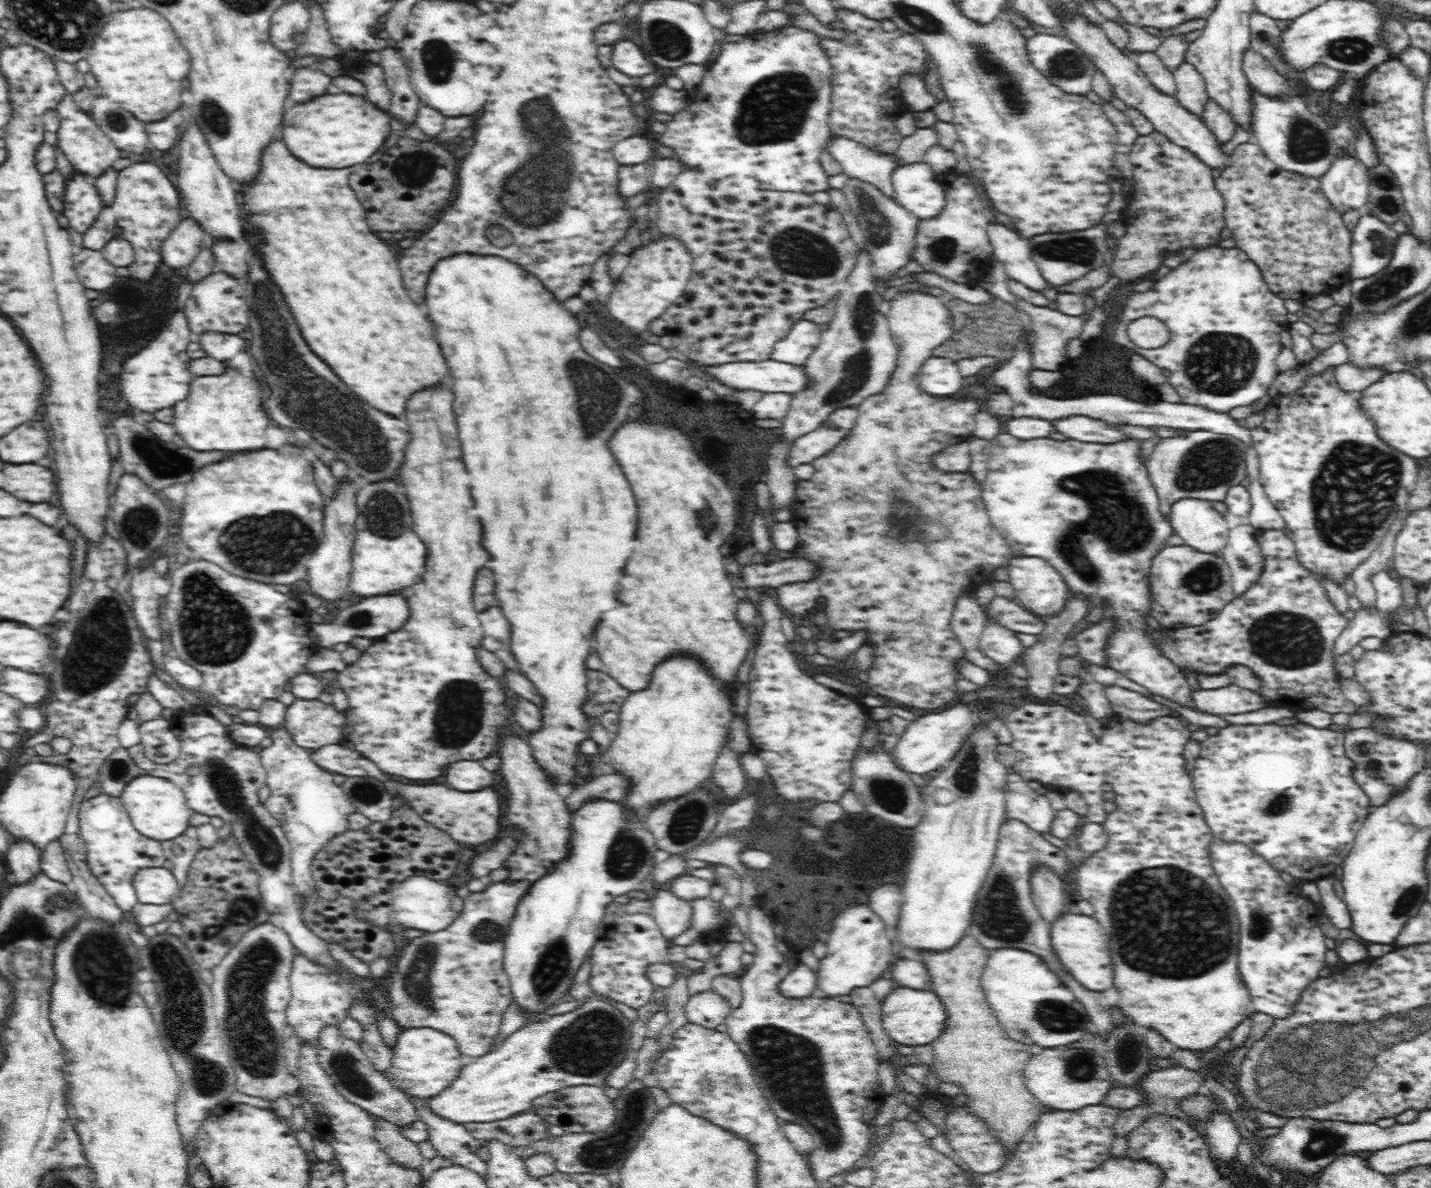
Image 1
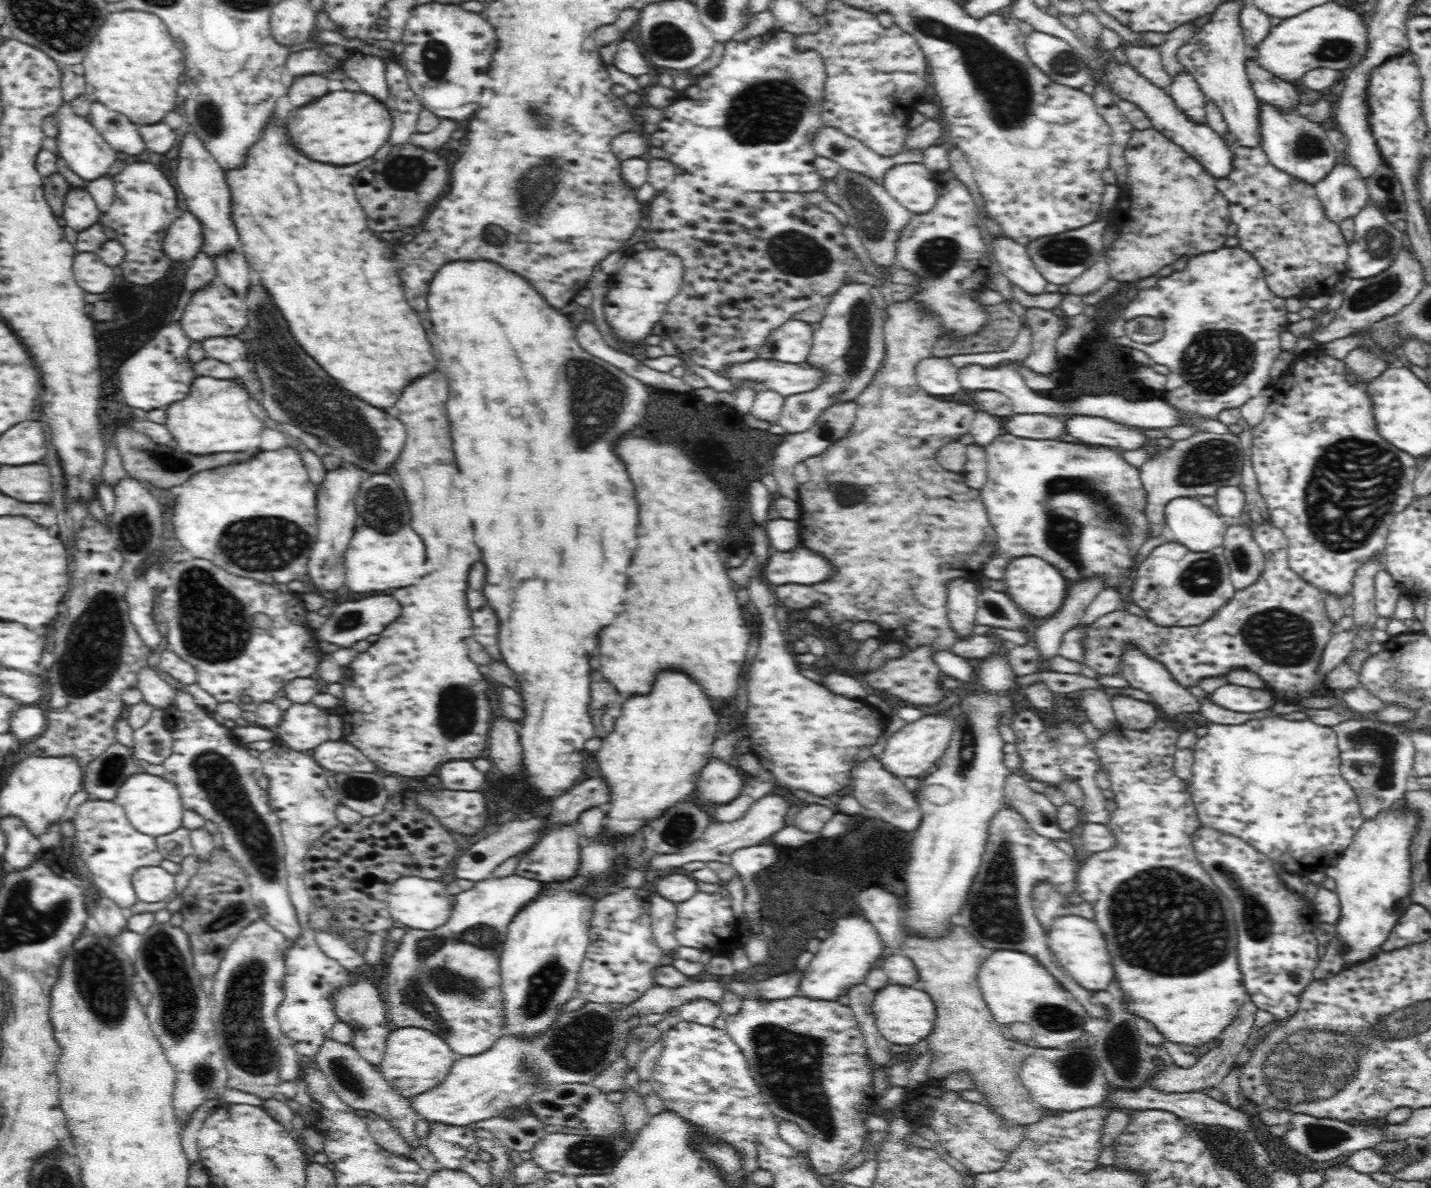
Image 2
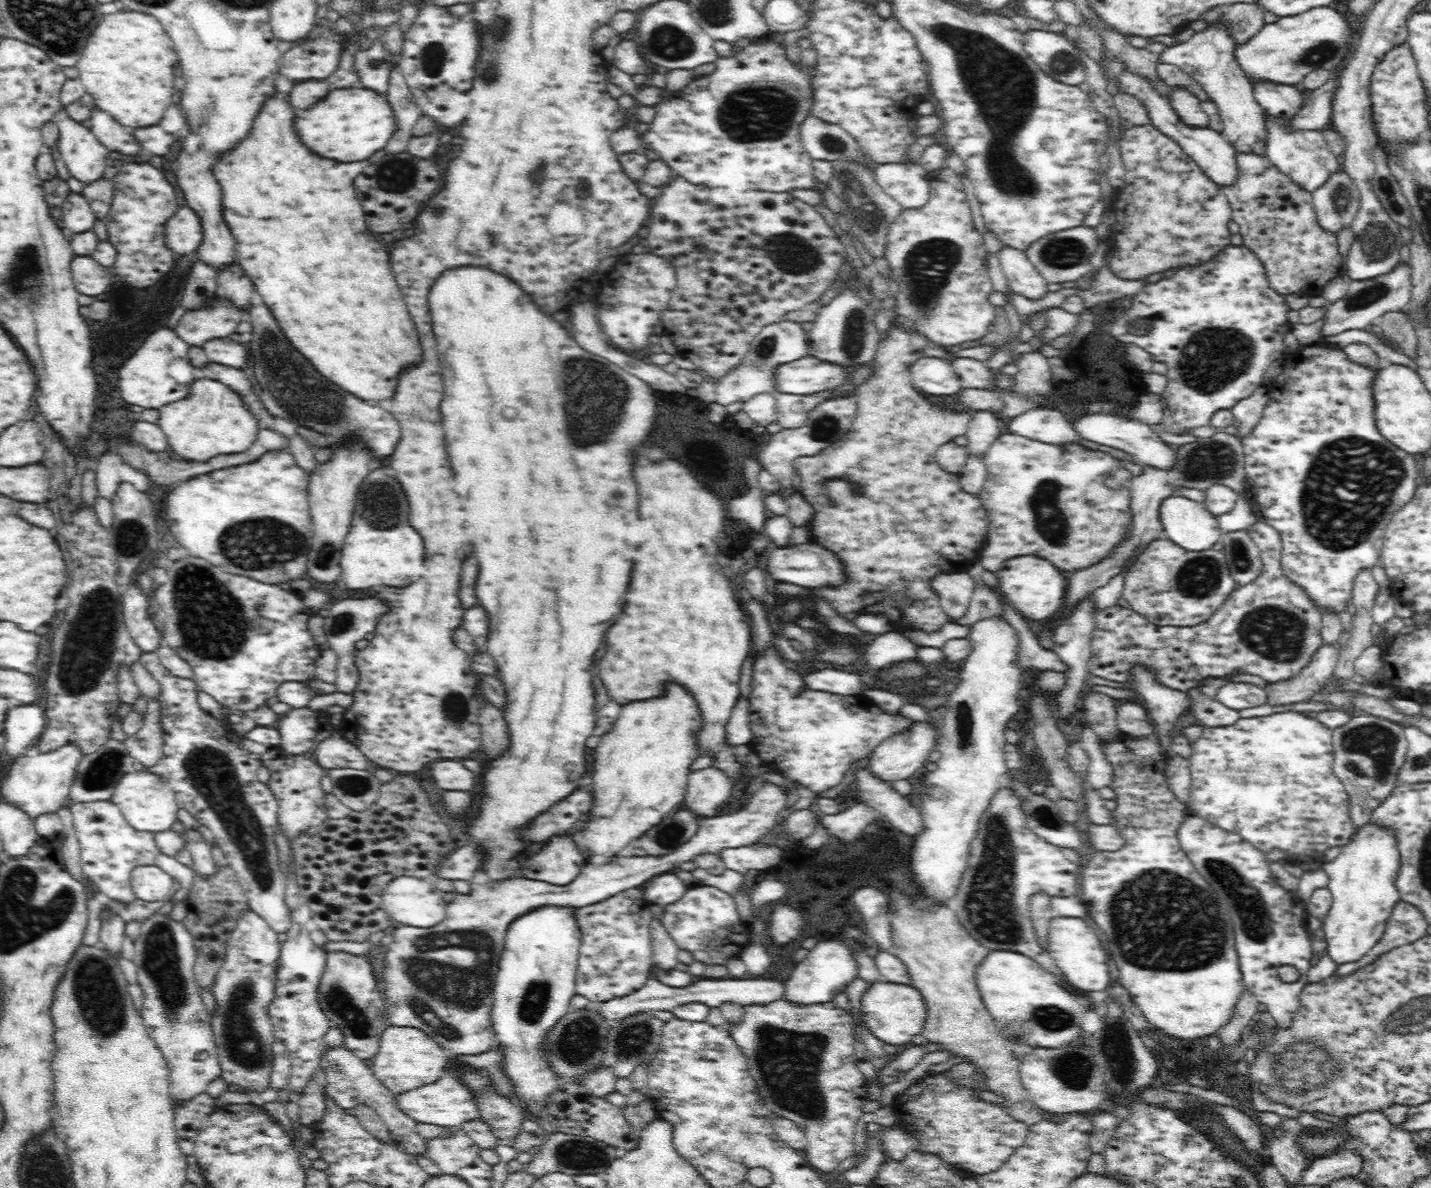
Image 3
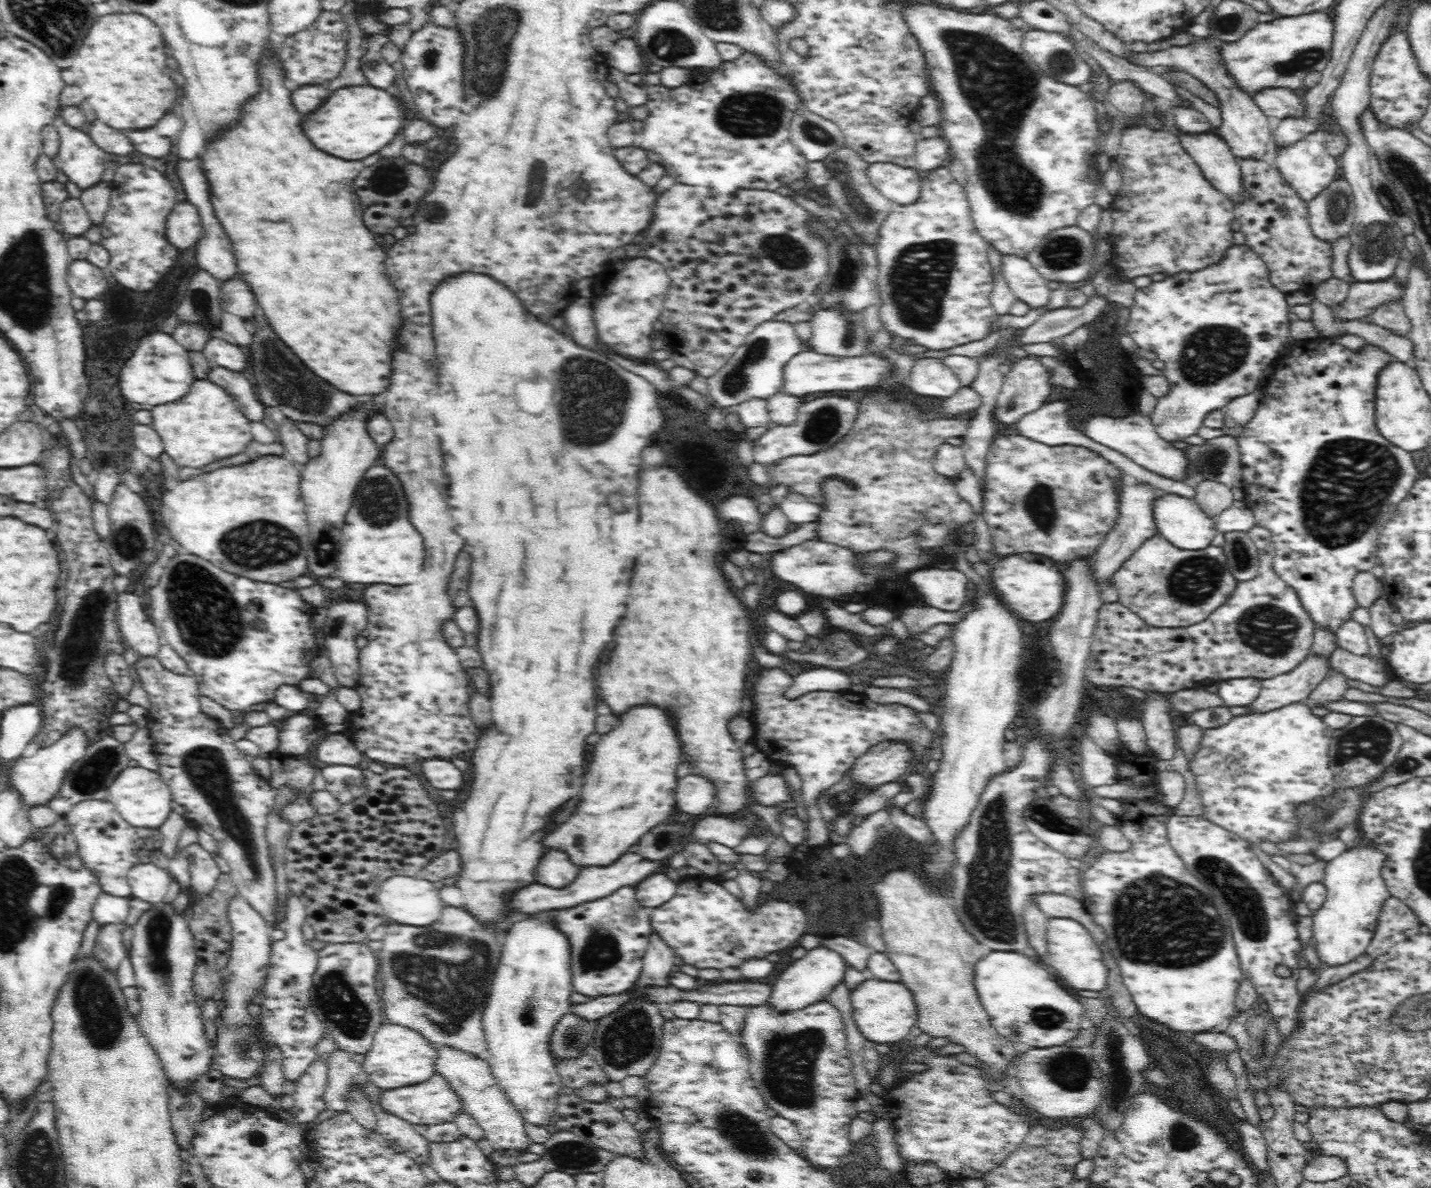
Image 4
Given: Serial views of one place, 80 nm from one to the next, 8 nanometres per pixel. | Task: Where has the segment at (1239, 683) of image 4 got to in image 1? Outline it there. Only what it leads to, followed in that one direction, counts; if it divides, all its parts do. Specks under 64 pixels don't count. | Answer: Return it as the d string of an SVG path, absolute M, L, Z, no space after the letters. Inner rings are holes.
M1231 684L1216 689L1196 689L1192 694L1194 709L1204 714L1225 718L1226 715L1246 714L1269 706L1256 691Z

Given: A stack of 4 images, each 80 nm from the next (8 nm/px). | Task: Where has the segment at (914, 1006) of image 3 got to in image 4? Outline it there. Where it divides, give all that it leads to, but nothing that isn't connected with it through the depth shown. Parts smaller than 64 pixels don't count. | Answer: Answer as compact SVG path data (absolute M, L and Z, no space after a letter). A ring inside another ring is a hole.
M868 977L854 988L850 999L851 1008L854 1009L854 1022L866 1040L892 1045L906 1039L911 1030L918 1027L918 1005L915 1004L914 993L902 982Z

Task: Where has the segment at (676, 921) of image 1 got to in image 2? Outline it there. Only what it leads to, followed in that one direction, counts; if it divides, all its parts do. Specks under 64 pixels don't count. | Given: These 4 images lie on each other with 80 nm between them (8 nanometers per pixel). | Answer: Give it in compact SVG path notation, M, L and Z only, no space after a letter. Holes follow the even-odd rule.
M652 891L650 914L653 935L659 948L665 954L670 954L672 950L677 950L679 947L675 938L677 903Z

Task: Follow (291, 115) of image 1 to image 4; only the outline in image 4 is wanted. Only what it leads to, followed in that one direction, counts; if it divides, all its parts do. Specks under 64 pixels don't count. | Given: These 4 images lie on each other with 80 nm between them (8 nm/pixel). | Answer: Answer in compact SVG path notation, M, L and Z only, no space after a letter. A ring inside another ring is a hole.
M350 86L336 90L324 104L302 116L306 120L306 136L322 148L322 152L330 152L342 160L362 160L370 154L382 150L392 136L402 128L402 108L392 94L372 86Z

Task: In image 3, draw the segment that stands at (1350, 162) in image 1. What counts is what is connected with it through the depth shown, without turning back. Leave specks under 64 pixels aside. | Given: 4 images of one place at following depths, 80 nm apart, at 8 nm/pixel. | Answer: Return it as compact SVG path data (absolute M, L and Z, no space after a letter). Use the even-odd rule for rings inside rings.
M1345 171L1336 172L1310 195L1316 222L1322 228L1337 233L1344 226L1351 226L1359 209L1359 190Z

